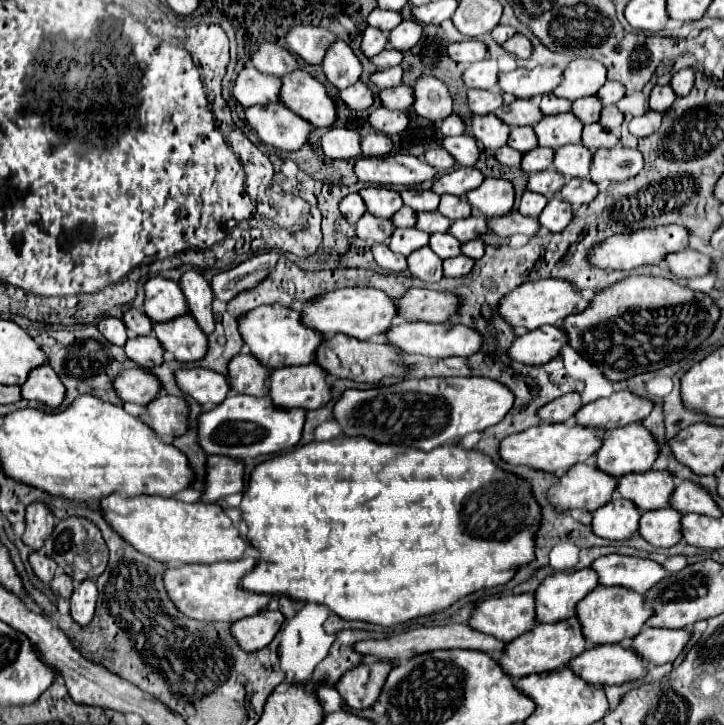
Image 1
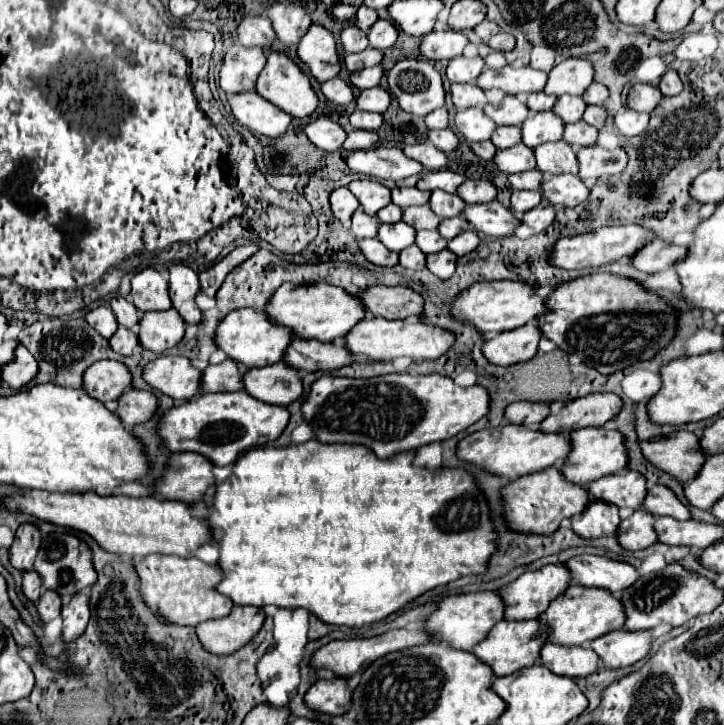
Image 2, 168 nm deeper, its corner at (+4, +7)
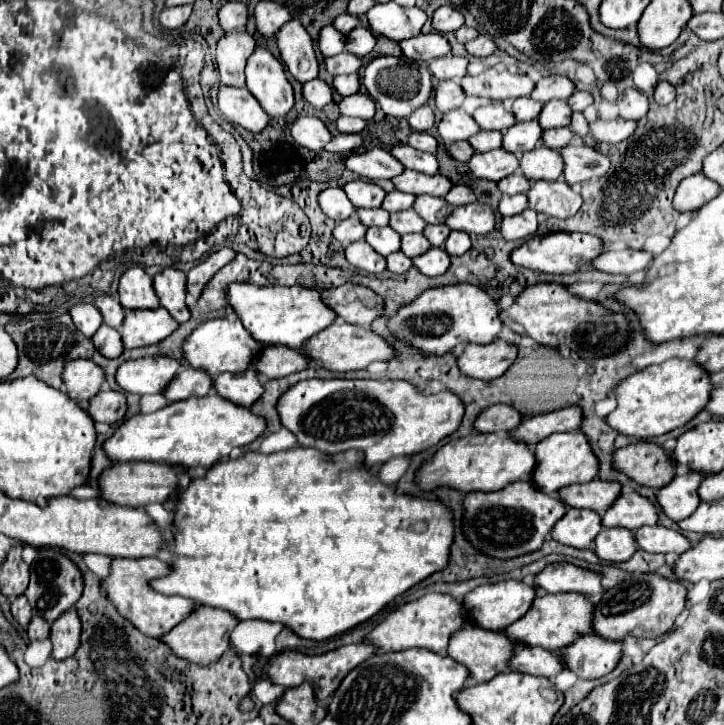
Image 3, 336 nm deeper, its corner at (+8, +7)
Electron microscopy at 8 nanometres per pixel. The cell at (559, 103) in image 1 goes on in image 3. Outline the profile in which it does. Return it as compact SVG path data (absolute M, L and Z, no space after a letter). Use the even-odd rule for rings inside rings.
M524 96L524 98L518 98L518 100L514 102L512 112L514 112L514 116L516 116L518 122L524 122L524 120L534 120L534 118L538 118L540 112L542 112L542 106L544 106L544 104L532 100L530 96Z

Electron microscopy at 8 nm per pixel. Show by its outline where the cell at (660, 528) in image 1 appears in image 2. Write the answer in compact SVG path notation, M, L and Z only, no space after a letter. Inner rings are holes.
M636 510L630 518L622 520L616 532L618 544L626 550L644 550L656 542L656 532L652 528L652 516L644 516L644 512Z

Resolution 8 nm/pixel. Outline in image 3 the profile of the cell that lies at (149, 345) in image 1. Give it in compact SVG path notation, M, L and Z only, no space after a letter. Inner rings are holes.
M102 324L96 332L96 336L92 336L94 346L98 348L100 354L104 354L106 358L118 358L124 352L124 344L120 340L120 332Z

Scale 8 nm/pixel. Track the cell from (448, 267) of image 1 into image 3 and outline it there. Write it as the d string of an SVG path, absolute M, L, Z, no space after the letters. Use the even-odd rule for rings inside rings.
M430 248L428 252L416 256L412 262L426 276L440 276L440 274L444 274L444 270L448 270L450 256L444 248Z

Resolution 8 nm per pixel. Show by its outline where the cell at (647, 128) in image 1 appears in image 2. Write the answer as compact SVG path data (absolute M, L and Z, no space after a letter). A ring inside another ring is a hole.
M626 108L626 110L620 110L620 112L614 116L616 128L618 128L620 134L626 136L626 138L638 136L638 134L648 126L648 120L650 120L648 114L632 112L632 110L628 110L628 108Z

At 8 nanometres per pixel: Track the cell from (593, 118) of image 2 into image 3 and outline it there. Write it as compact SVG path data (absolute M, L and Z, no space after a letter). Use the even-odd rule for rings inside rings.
M574 112L574 114L572 114L570 130L572 130L572 132L576 132L576 136L580 136L580 138L584 138L584 136L588 134L590 126L588 126L588 120L584 118L584 114L582 114L582 112Z

